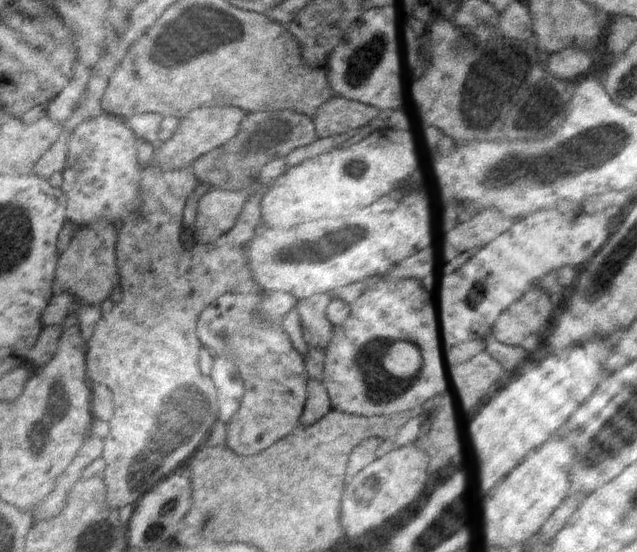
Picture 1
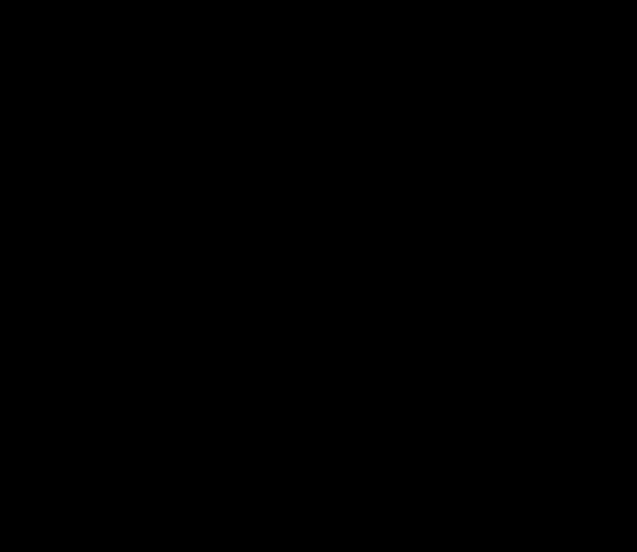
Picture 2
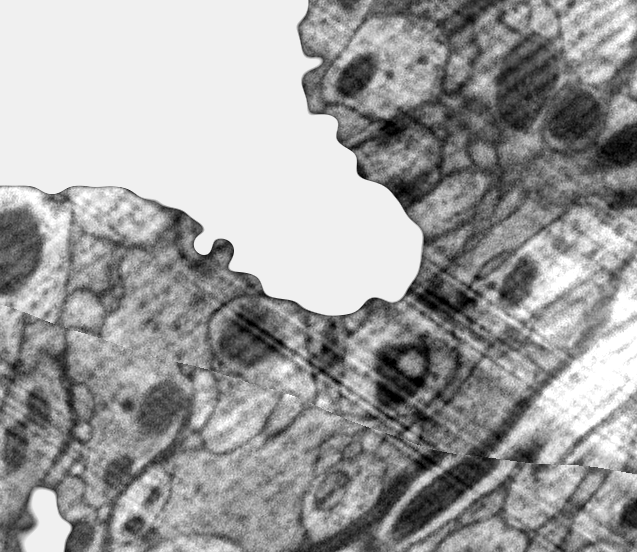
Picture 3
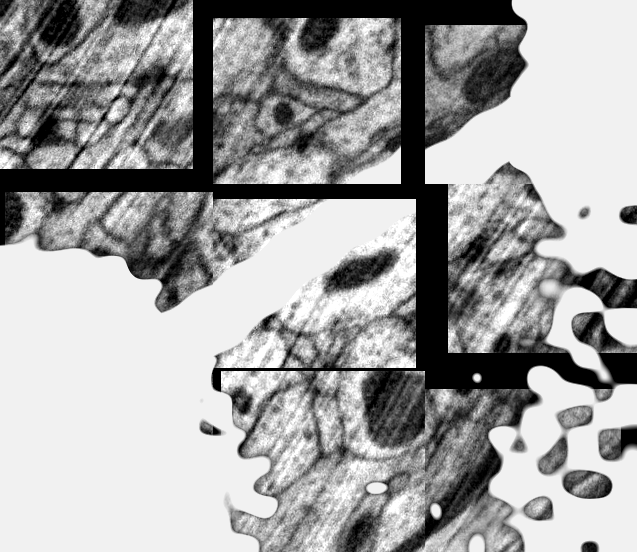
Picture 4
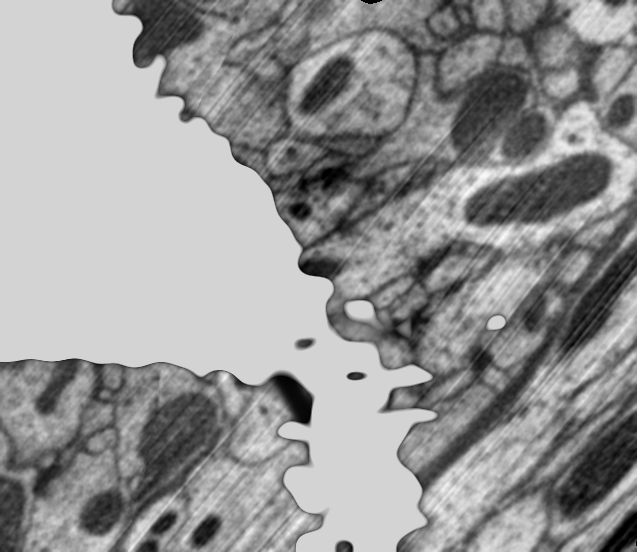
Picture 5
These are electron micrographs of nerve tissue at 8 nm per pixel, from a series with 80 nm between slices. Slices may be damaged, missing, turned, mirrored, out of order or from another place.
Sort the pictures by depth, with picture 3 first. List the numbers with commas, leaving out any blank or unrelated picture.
3, 1, 5, 4

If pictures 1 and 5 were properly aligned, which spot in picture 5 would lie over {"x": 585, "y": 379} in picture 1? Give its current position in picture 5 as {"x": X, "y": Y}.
{"x": 582, "y": 406}

